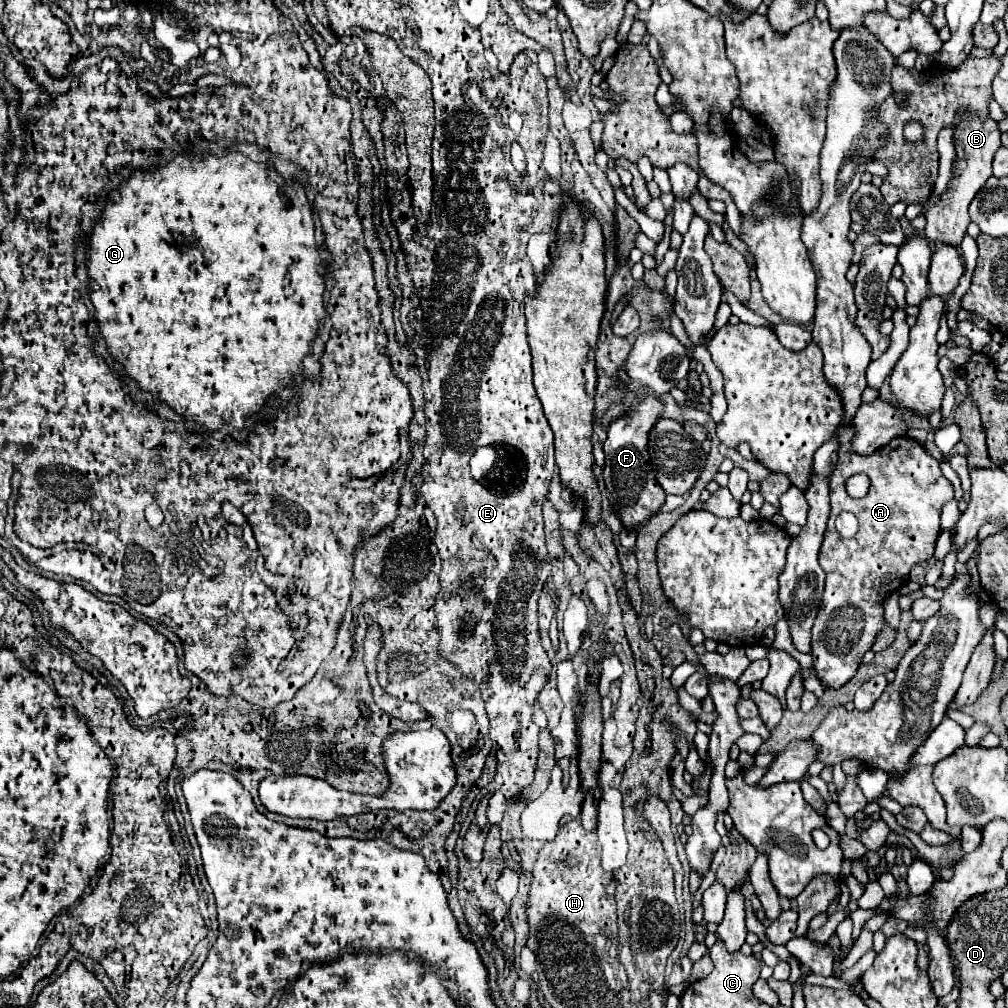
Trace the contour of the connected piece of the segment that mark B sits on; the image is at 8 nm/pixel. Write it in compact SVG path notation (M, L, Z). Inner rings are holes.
M967 117L955 127L953 141L955 141L955 151L957 151L955 161L953 161L953 177L947 189L943 191L943 195L939 197L939 201L925 213L925 219L927 219L925 237L935 243L949 243L949 245L959 247L959 243L963 241L963 235L967 233L967 225L971 223L967 207L977 195L977 191L991 177L991 161L993 161L995 151L1001 145L1001 131L999 131L999 125L991 117Z

